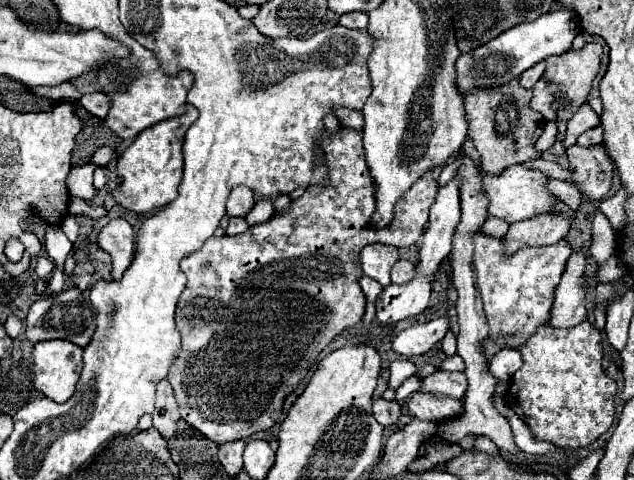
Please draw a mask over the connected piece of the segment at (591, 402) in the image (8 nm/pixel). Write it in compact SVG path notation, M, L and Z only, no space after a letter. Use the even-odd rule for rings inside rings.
M588 320L572 328L544 324L520 352L524 364L512 376L506 396L536 440L578 450L610 428L616 414L616 382L602 370L602 334Z

